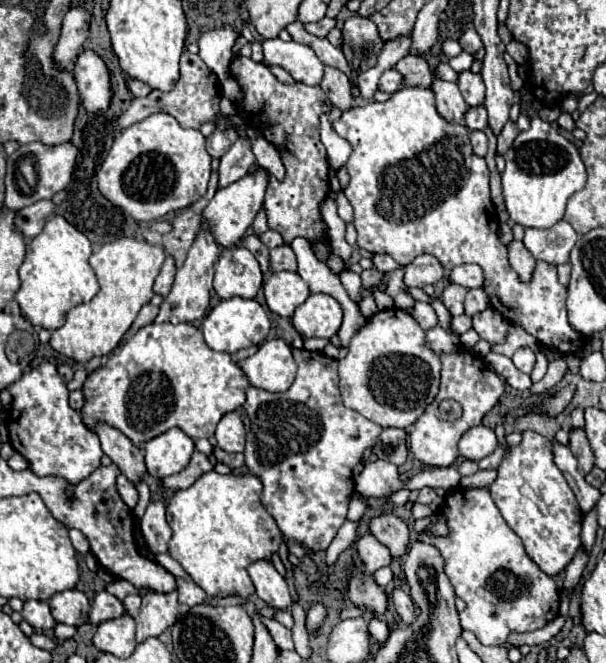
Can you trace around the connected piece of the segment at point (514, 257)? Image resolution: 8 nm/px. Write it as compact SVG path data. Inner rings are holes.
M511 241L511 245L509 245L509 263L517 271L521 281L531 279L531 273L535 269L535 257L531 257L531 253L523 245L523 241Z

